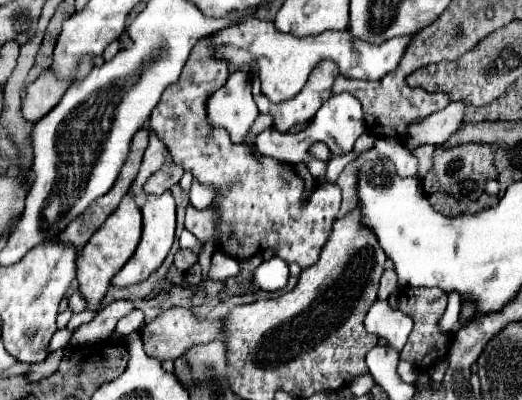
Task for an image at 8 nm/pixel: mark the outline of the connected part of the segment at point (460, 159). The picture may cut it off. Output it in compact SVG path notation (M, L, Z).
M466 143L452 149L436 149L434 153L434 167L422 181L424 191L430 195L434 191L446 191L454 195L456 199L478 199L484 193L486 179L496 179L494 169L494 151L490 145L478 145L478 143Z

